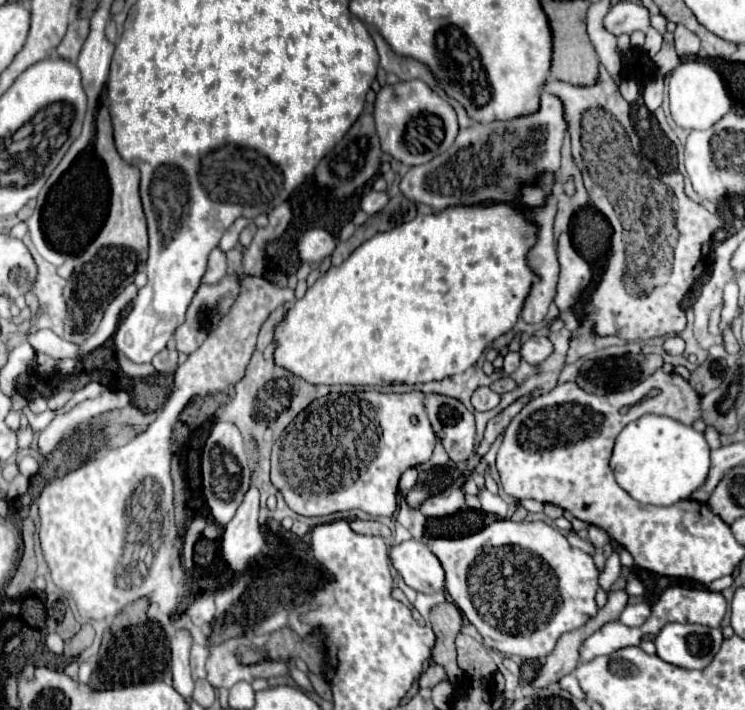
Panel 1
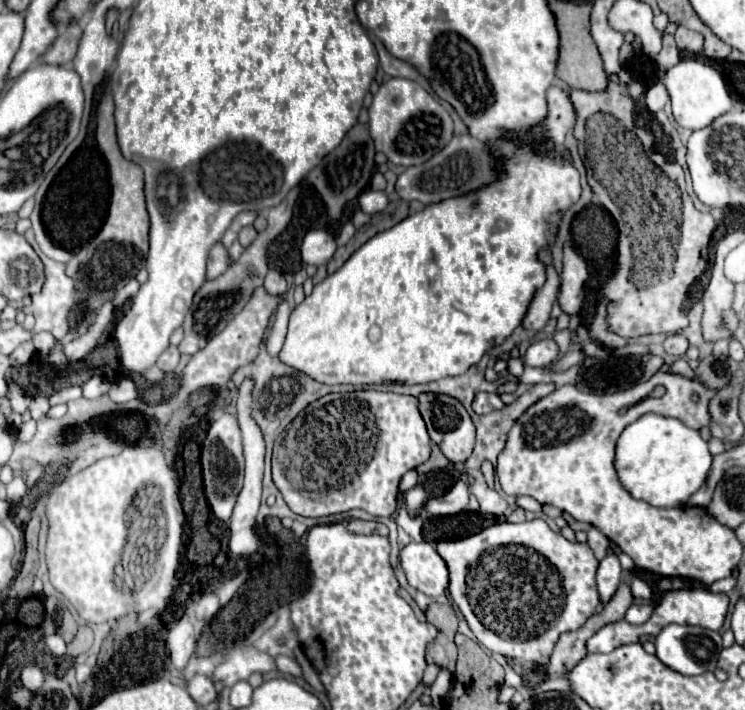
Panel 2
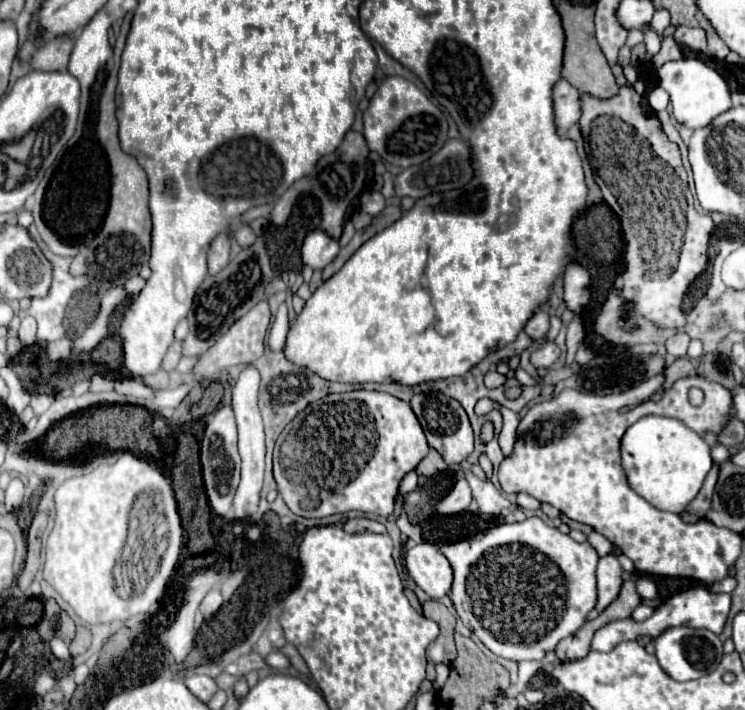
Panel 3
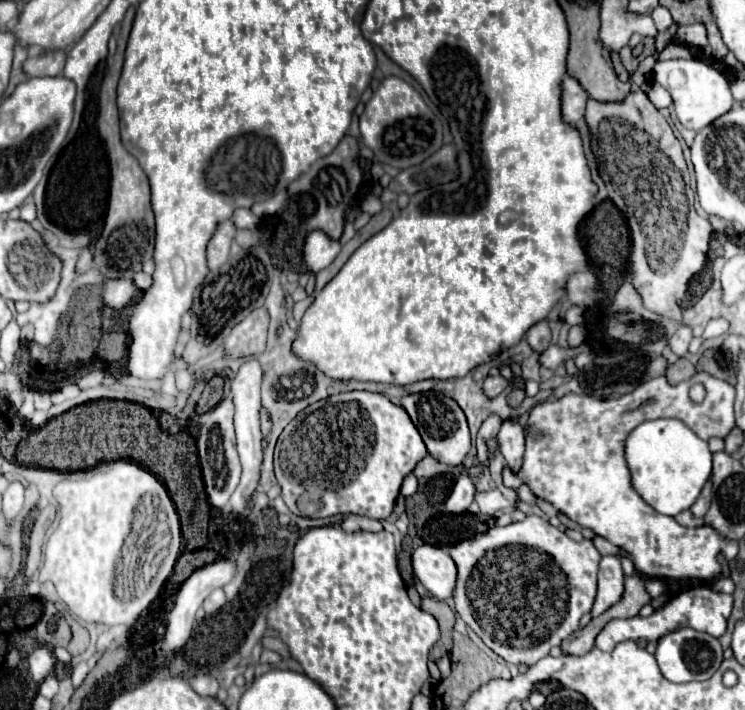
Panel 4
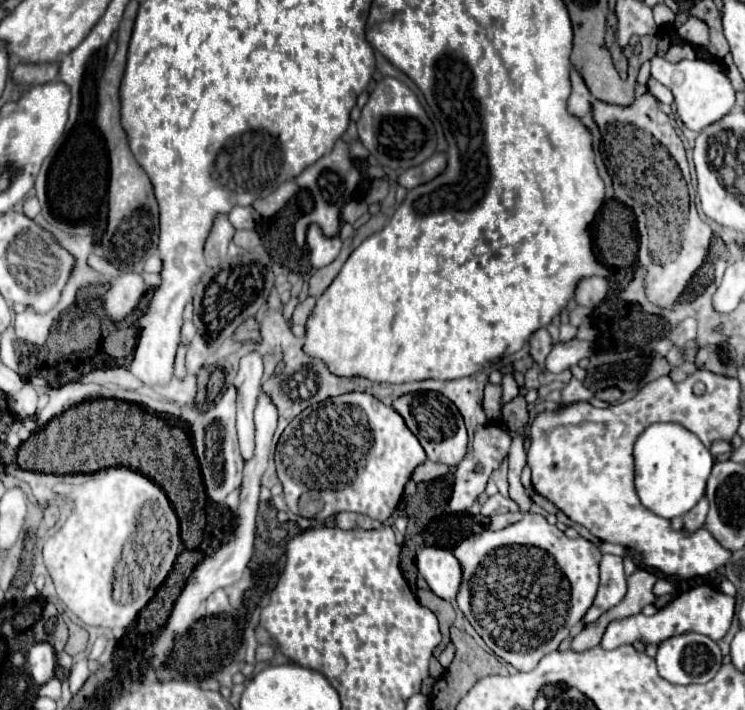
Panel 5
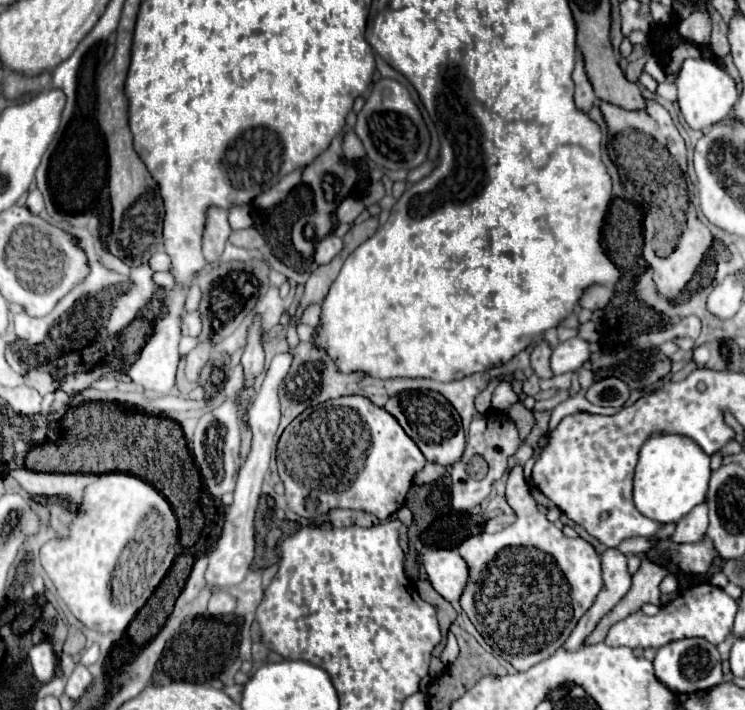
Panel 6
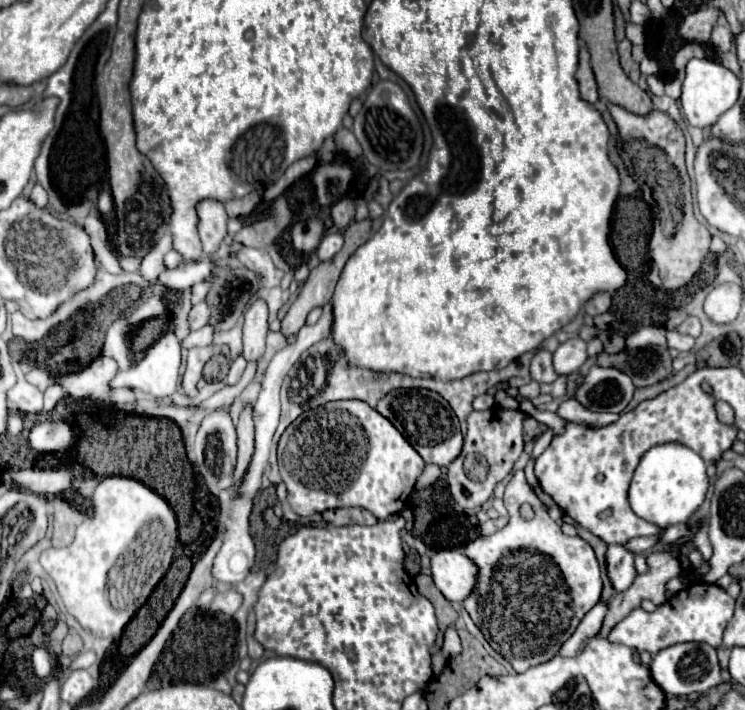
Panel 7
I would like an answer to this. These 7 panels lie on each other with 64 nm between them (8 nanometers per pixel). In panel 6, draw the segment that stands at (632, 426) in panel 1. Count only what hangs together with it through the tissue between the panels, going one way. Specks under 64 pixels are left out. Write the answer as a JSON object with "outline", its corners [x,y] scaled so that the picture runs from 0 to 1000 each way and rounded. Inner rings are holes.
{"outline":[[[875,611],[856,637],[856,656],[851,670],[854,715],[889,738],[910,735],[932,713],[945,707],[953,673],[953,642],[923,614],[915,611]]]}

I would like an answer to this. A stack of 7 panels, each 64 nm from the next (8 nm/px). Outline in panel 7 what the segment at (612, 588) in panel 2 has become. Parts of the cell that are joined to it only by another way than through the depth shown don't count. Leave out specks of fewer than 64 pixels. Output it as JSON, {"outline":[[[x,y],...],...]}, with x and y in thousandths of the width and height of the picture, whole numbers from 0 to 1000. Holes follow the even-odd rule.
{"outline":[[[824,766],[816,769],[813,777],[813,808],[821,820],[824,834],[838,834],[846,828],[846,823],[854,814],[854,803],[851,803],[851,780],[843,777],[838,769]],[[803,848],[784,870],[781,876],[776,879],[773,890],[754,907],[752,913],[752,921],[754,924],[773,924],[773,918],[779,918],[779,913],[784,913],[784,907],[800,896],[800,890],[805,887],[805,879],[811,873],[811,865],[816,859],[816,851],[813,848]]]}

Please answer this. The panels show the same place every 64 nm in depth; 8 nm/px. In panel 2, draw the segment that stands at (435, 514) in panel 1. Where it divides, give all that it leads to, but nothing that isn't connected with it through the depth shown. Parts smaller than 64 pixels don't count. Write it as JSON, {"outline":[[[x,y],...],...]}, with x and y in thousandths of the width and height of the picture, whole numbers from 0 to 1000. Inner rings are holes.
{"outline":[[[617,676],[596,699],[574,704],[569,710],[569,718],[583,724],[583,727],[607,727],[607,724],[615,724],[615,721],[626,718],[626,713],[628,713],[628,687]]]}

